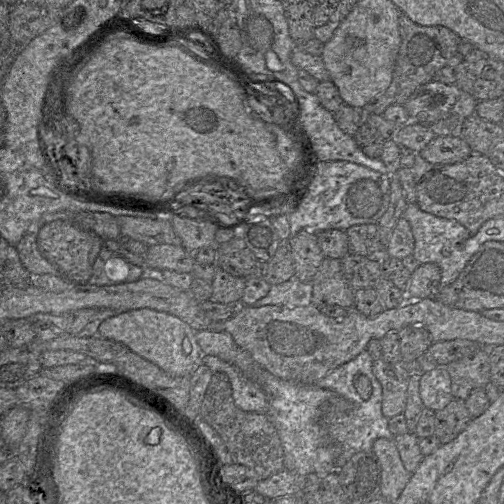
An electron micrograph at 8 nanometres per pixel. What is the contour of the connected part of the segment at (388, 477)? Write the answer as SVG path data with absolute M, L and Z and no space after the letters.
M376 439L371 451L381 466L380 496L393 503L401 495L412 473L405 469L393 439Z

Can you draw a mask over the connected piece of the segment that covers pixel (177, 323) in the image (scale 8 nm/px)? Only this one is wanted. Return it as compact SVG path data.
M149 308L129 310L104 320L98 335L126 346L170 376L191 376L202 357L196 332L180 318Z

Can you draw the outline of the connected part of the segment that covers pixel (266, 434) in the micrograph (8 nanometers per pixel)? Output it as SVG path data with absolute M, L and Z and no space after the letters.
M213 373L200 407L200 417L221 436L228 452L234 458L234 464L254 470L259 481L284 469L284 451L278 431L270 417L267 414L246 412L238 408L226 374Z

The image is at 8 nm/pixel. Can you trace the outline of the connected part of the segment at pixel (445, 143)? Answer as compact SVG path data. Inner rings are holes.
M436 136L419 154L433 164L455 164L464 161L473 152L461 137Z

